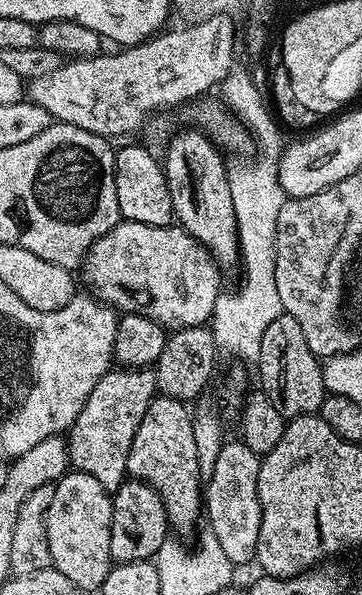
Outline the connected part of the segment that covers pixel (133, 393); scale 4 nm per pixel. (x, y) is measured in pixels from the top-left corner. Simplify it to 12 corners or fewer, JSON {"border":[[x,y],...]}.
{"border":[[112,368],[67,431],[73,471],[117,490],[157,397],[148,368]]}

